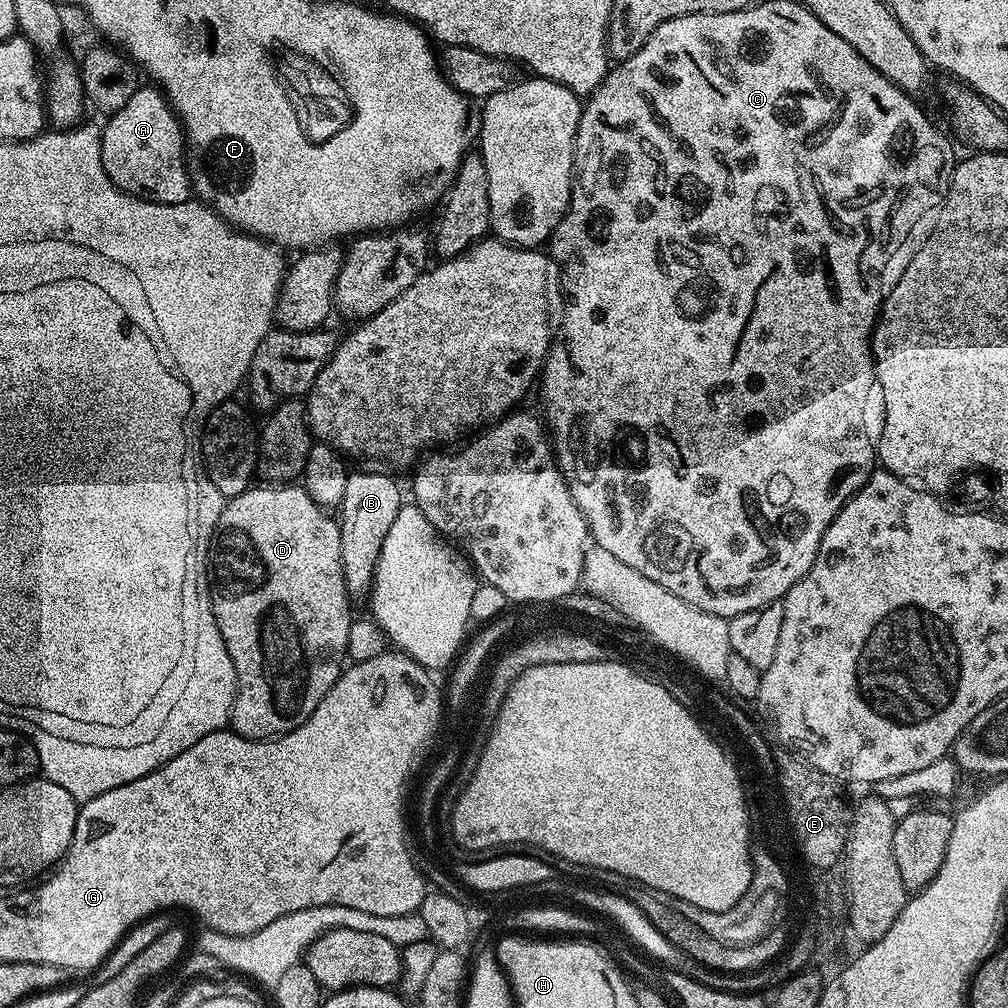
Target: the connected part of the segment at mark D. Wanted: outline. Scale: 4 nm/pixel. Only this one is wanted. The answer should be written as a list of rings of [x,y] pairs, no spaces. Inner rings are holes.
[[[264,482],[261,488],[256,487],[249,486],[242,494],[231,497],[225,503],[212,537],[206,571],[208,573],[208,596],[212,600],[212,613],[218,630],[222,634],[222,642],[230,654],[230,662],[234,662],[236,671],[236,697],[232,703],[231,731],[251,740],[273,740],[275,736],[285,736],[290,730],[302,726],[302,722],[306,722],[306,718],[314,714],[318,702],[326,698],[330,686],[334,686],[334,682],[340,677],[348,655],[347,638],[350,635],[354,613],[352,613],[353,601],[346,590],[342,570],[342,538],[337,517],[333,513],[331,516],[328,513],[331,511],[325,505],[314,502],[314,498],[310,498],[308,491],[299,483]]]

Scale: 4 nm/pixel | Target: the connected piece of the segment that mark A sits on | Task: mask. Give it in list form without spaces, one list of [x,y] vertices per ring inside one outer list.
[[[141,86],[131,96],[130,102],[122,106],[122,110],[111,113],[107,117],[108,125],[103,125],[100,134],[102,146],[102,166],[121,192],[129,192],[131,196],[137,196],[150,202],[159,204],[181,204],[193,195],[192,180],[188,177],[188,162],[186,159],[186,141],[184,129],[179,116],[172,111],[172,105],[168,103],[168,97],[160,91],[159,87]]]

